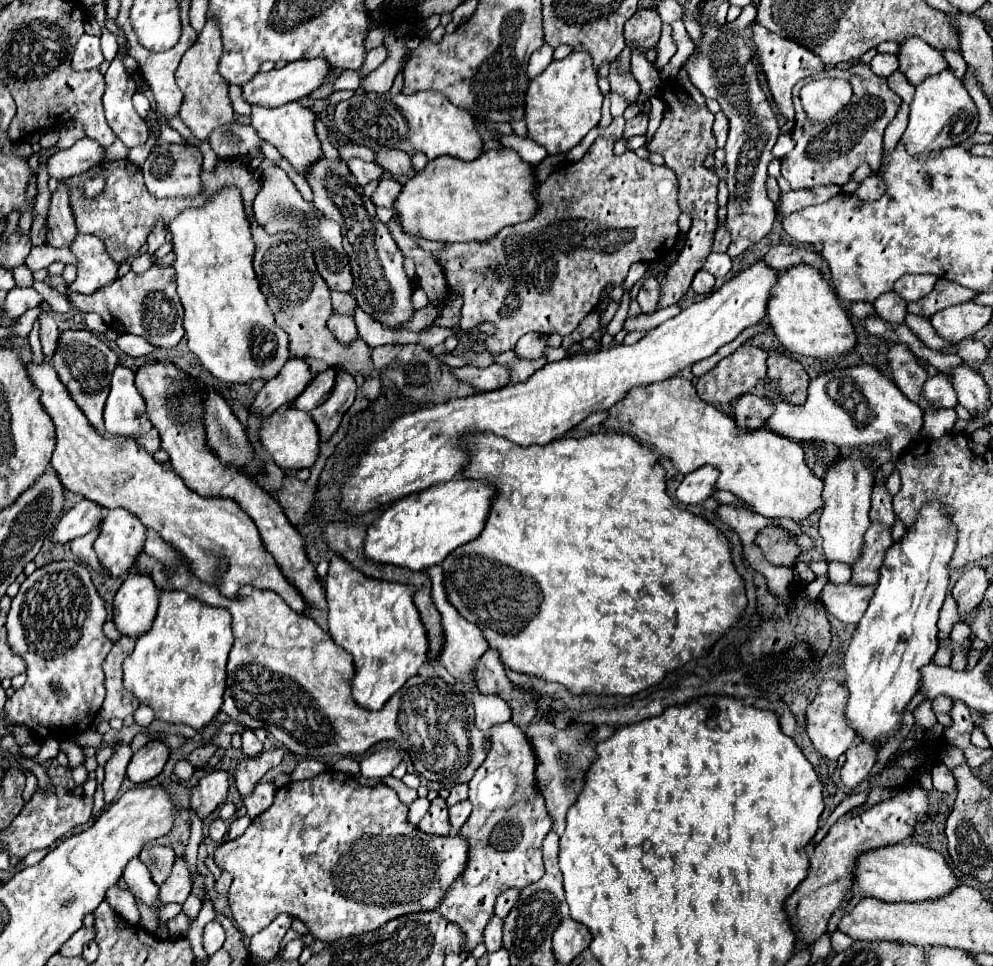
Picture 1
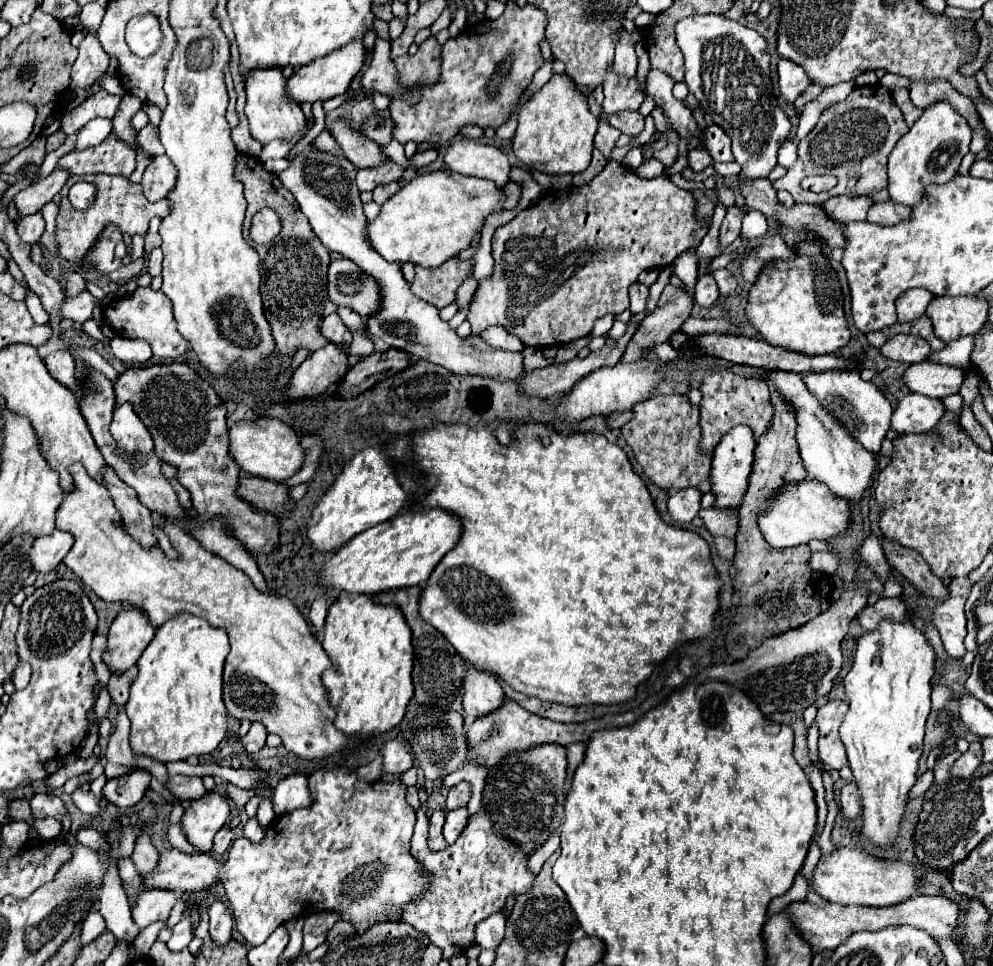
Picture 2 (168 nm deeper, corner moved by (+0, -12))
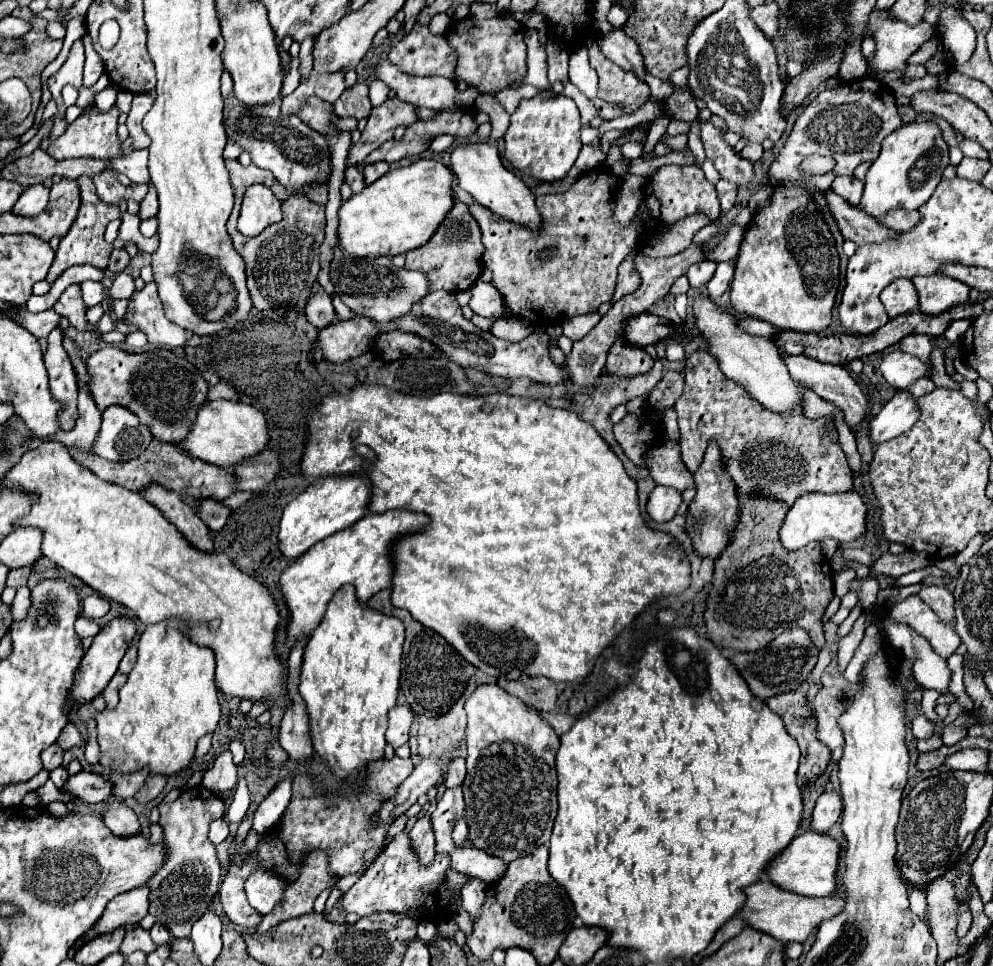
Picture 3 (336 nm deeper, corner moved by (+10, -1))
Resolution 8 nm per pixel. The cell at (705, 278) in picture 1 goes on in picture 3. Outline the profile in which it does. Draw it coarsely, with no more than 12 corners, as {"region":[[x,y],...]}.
{"region":[[702,261],[688,269],[692,287],[708,285],[716,263]]}

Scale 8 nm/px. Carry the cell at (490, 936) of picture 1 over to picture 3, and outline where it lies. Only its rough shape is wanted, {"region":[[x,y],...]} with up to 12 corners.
{"region":[[468,879],[460,891],[462,907],[470,917],[480,913],[484,887]]}

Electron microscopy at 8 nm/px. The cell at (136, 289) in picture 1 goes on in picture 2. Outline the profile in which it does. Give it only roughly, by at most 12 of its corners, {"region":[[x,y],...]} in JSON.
{"region":[[136,288],[106,304],[116,336],[178,360],[186,340],[162,290]]}

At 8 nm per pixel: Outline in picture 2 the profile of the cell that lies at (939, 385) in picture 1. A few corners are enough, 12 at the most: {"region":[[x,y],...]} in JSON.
{"region":[[908,394],[894,410],[892,430],[928,432],[946,408],[938,398]]}

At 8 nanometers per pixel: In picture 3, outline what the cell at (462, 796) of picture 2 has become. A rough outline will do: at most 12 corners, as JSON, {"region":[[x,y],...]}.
{"region":[[456,757],[448,767],[446,787],[462,785],[466,777],[464,757]]}

